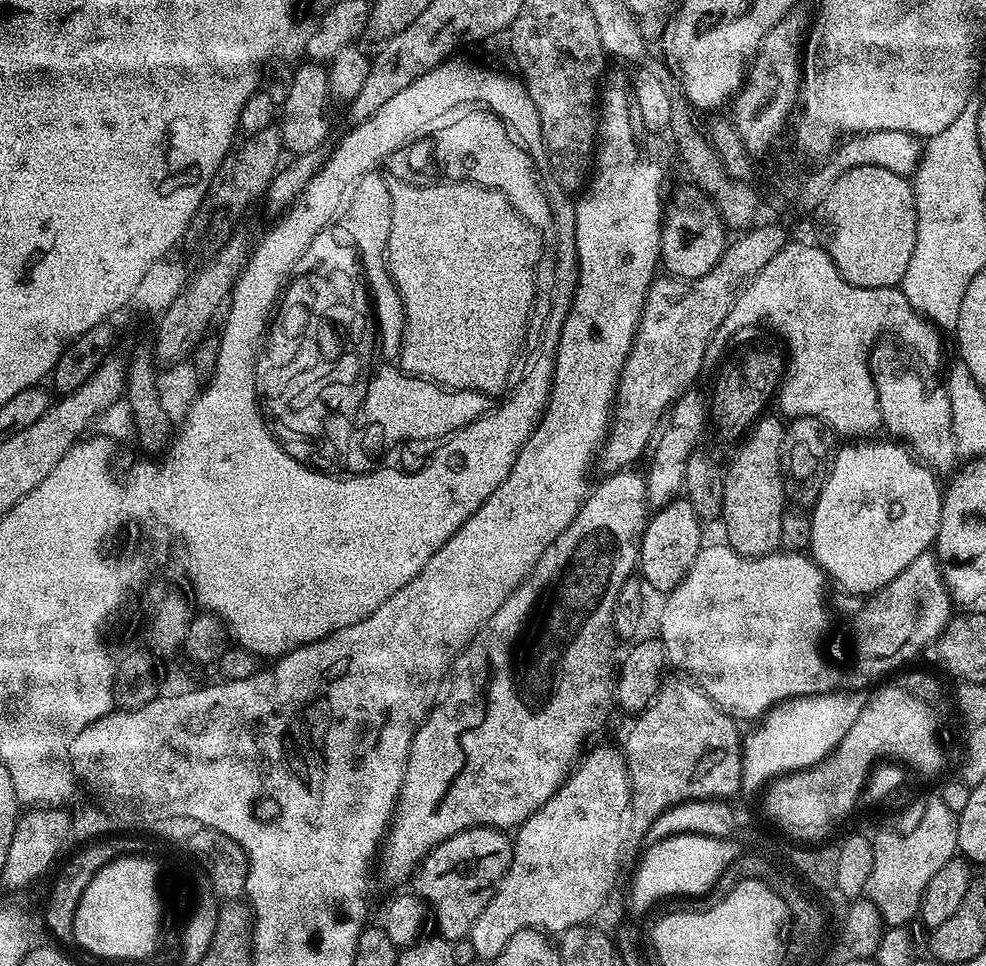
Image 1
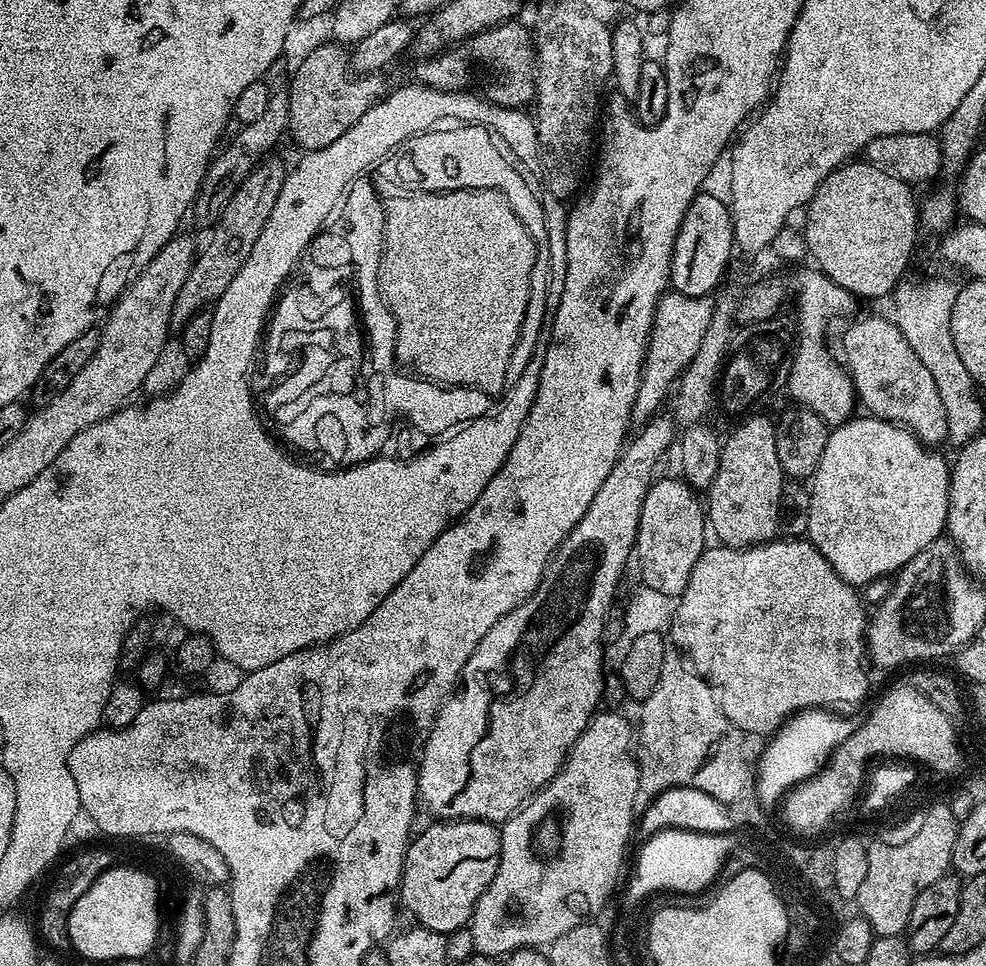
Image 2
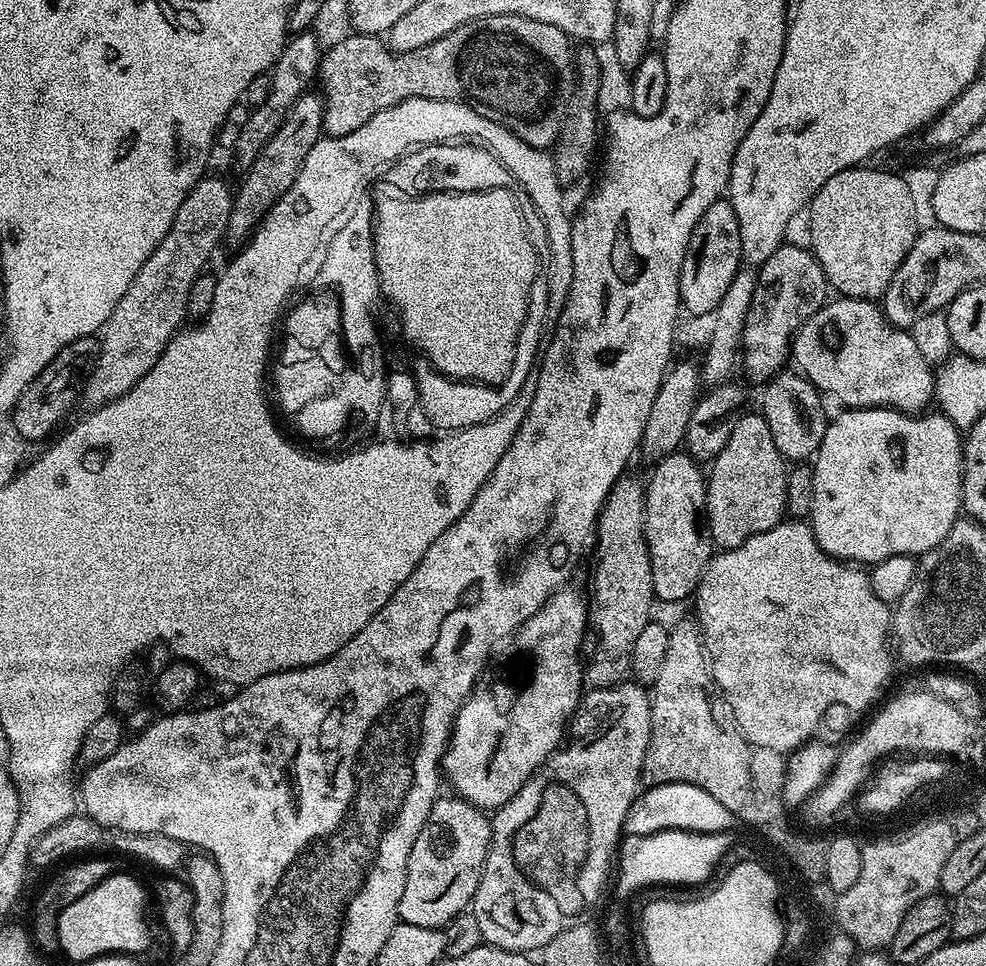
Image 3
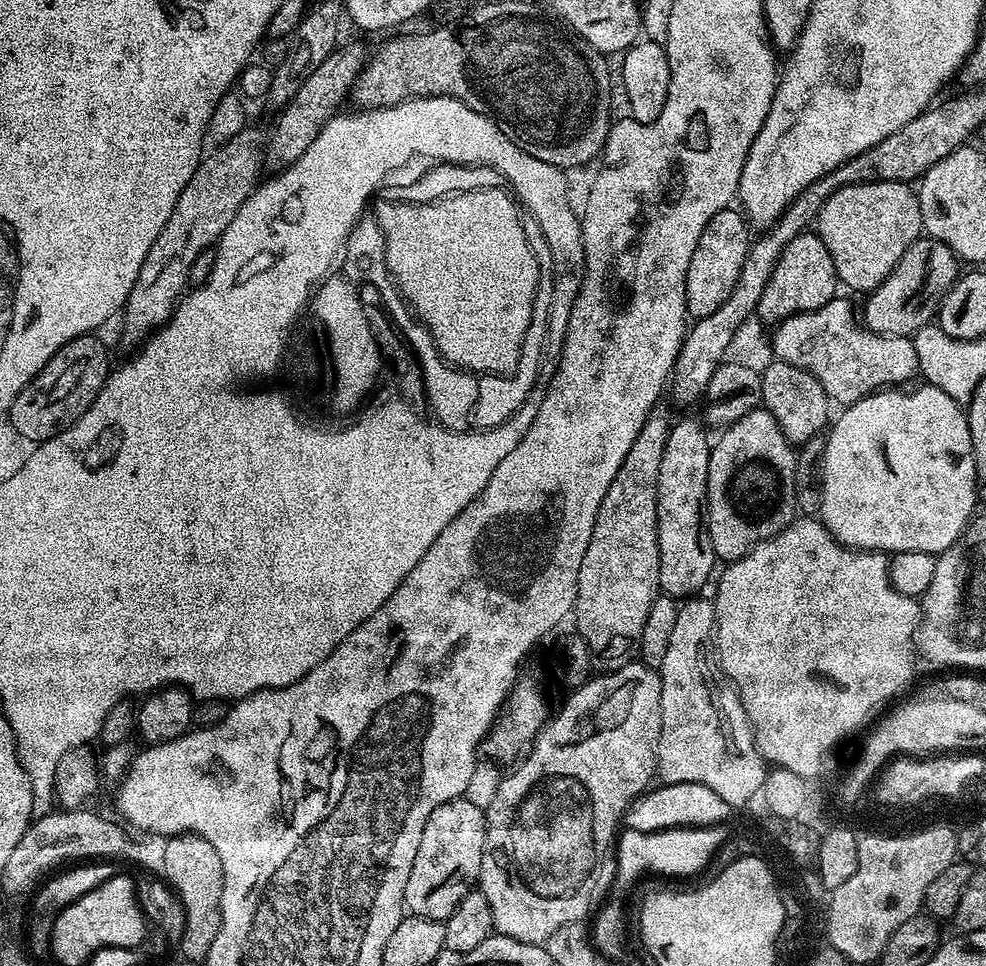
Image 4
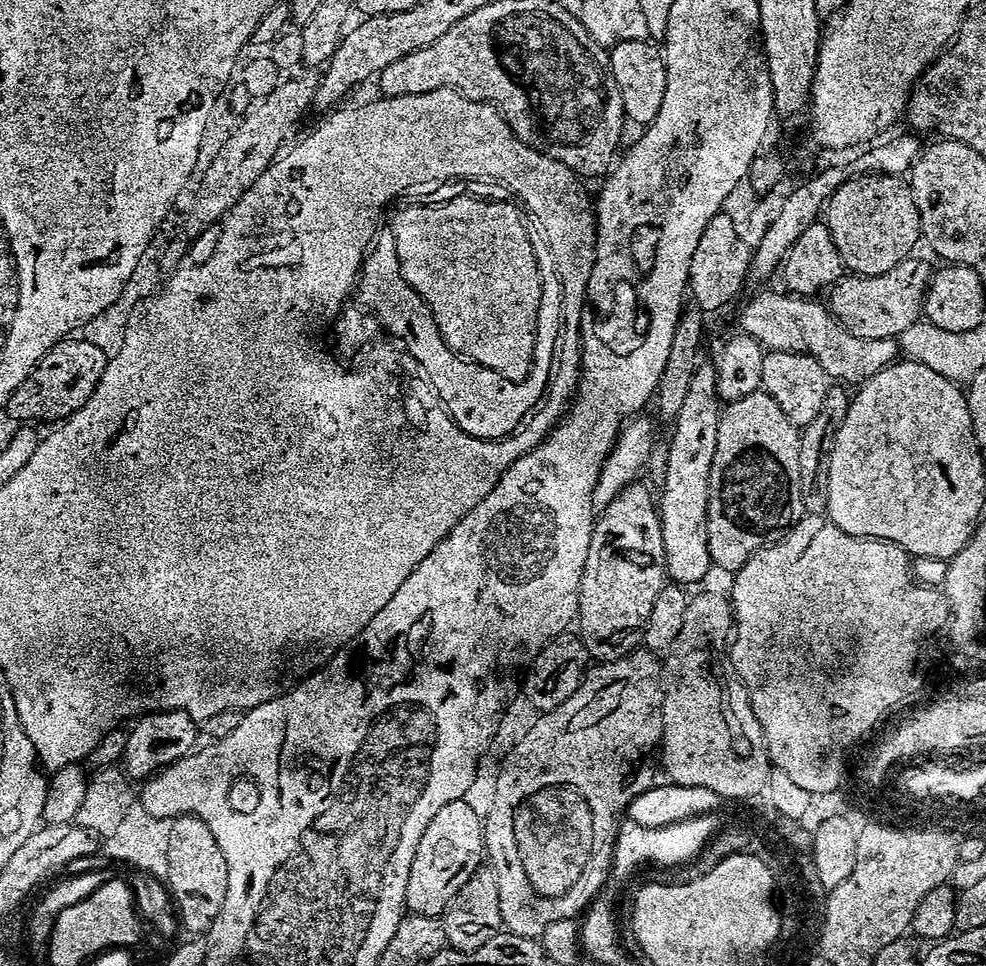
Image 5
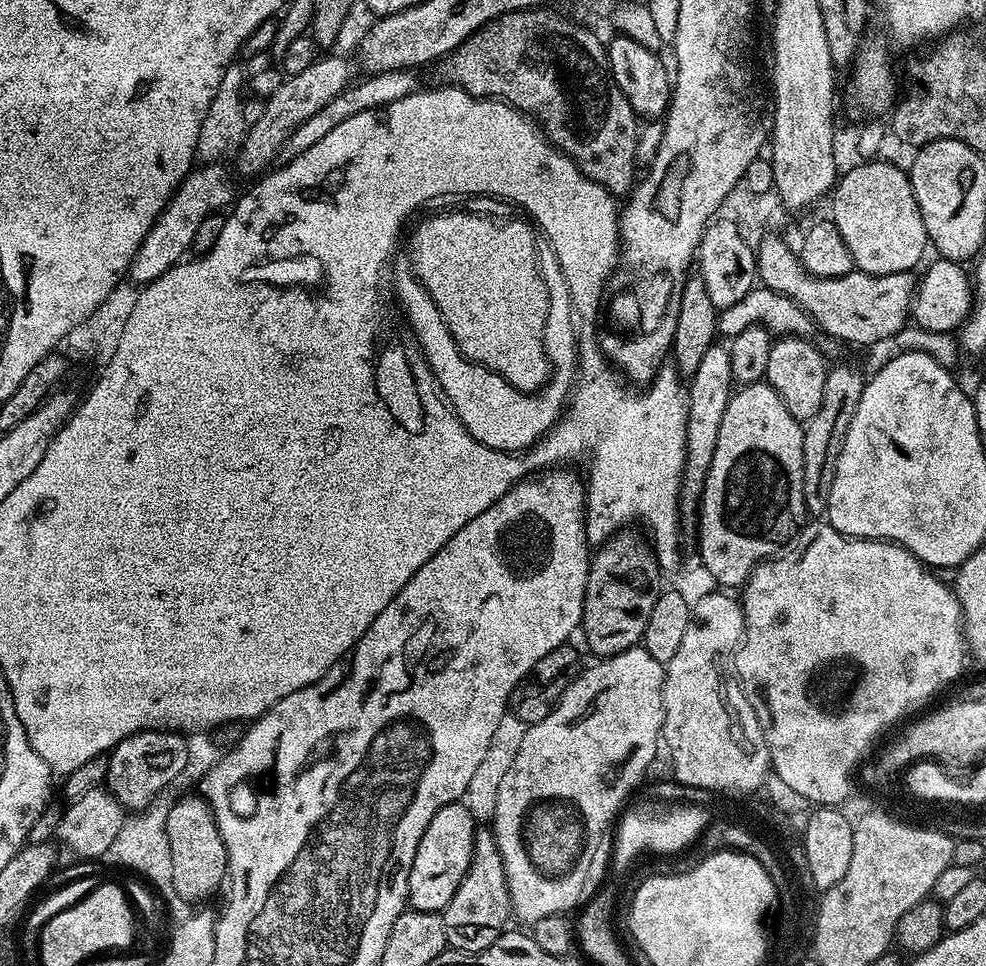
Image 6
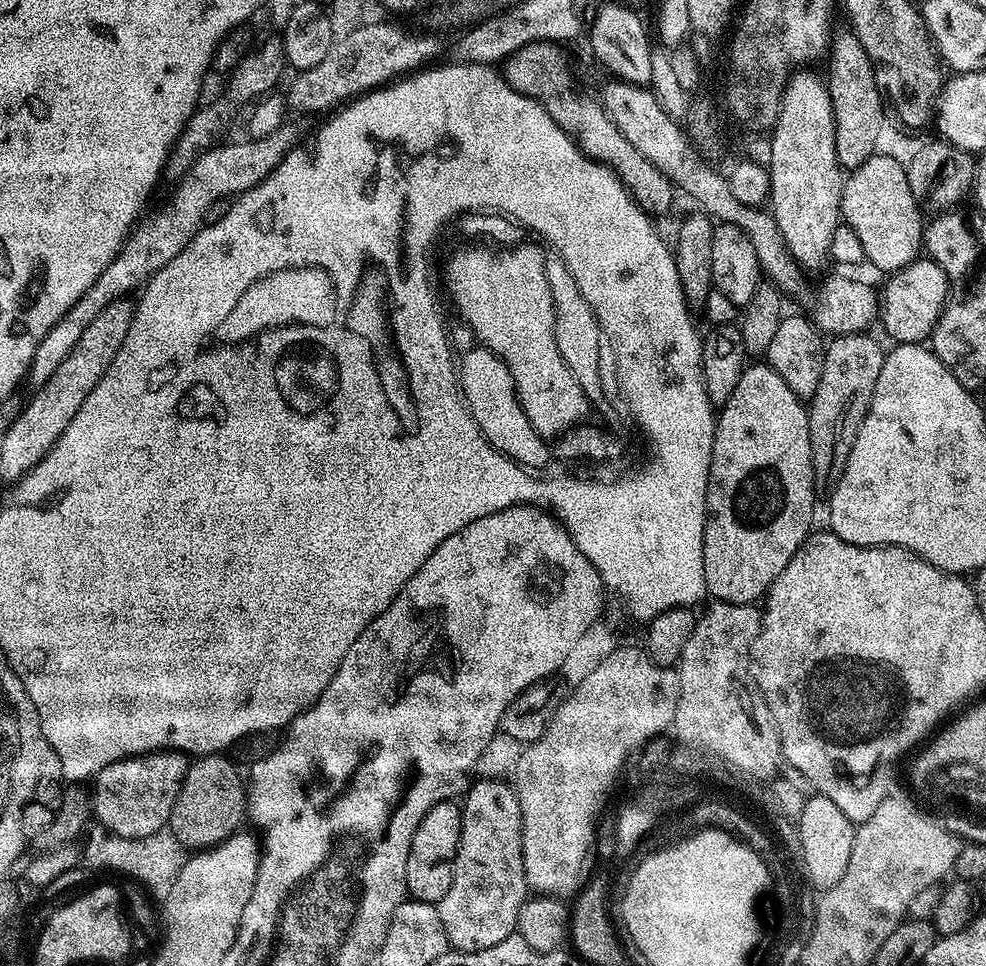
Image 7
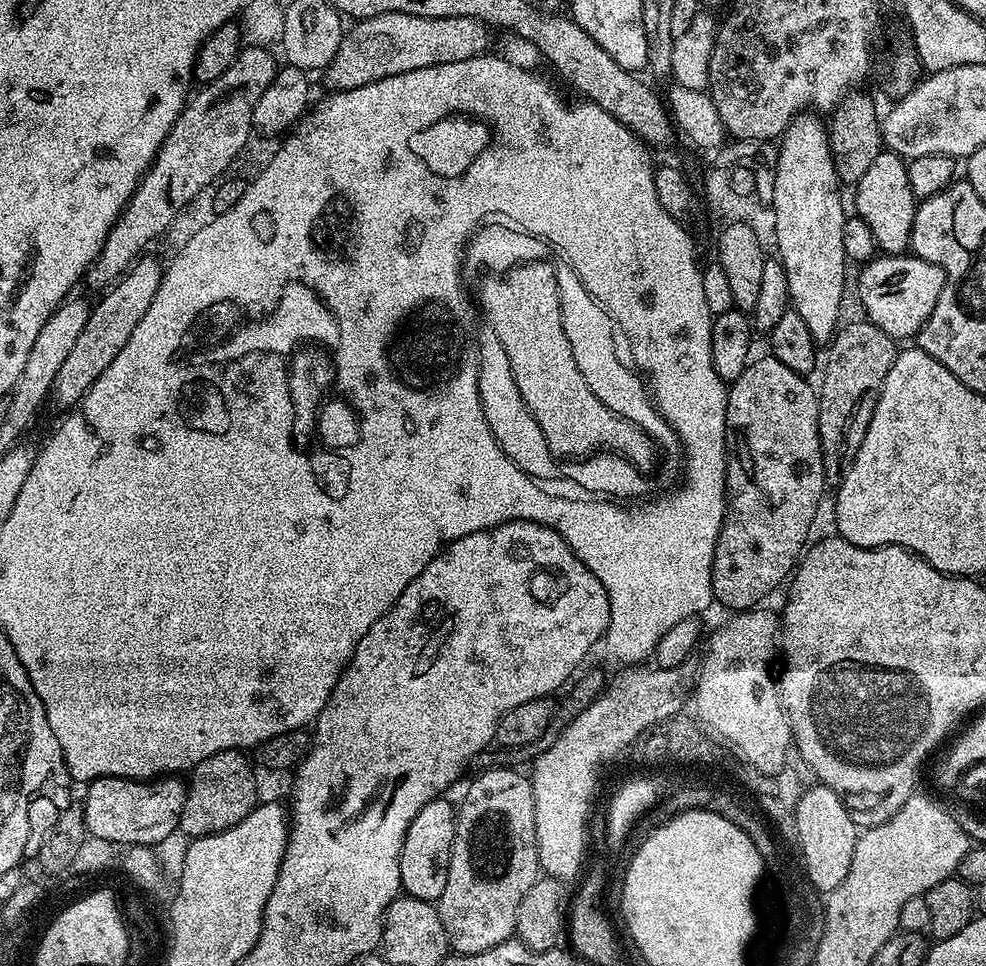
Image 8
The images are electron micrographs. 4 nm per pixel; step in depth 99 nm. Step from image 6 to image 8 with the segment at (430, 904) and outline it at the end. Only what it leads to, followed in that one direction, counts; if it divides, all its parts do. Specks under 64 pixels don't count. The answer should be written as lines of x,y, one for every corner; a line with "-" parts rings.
448,798
431,800
410,822
400,855
400,887
407,895
419,900
437,901
446,890
446,874
450,870
450,854
454,846
457,809

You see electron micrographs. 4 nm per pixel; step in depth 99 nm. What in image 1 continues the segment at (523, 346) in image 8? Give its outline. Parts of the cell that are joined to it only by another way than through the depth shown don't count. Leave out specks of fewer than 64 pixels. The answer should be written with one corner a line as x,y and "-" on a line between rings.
392,178
387,181
388,189
388,251
387,268
404,307
404,337
398,343
398,364
411,376
430,380
443,389
469,394
481,392
484,396
496,396
510,384
508,375
517,363
516,355
526,344
528,317
532,314
532,303
536,297
536,267
538,258
546,250
540,235
510,206
510,202
498,190
484,188
471,182
424,182
416,183

